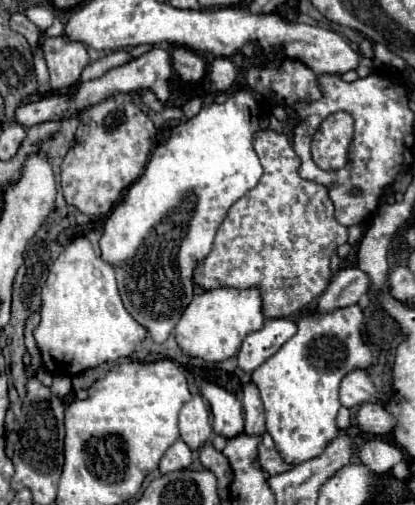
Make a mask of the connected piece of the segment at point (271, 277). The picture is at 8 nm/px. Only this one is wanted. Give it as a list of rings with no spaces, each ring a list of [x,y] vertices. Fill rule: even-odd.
[[[259,130],[255,132],[255,152],[259,154],[259,160],[261,160],[261,166],[263,166],[263,176],[259,180],[259,184],[255,188],[251,188],[243,198],[239,198],[227,212],[227,218],[223,220],[223,224],[219,226],[217,230],[217,236],[215,236],[215,244],[213,244],[213,250],[209,252],[207,258],[203,258],[201,262],[197,262],[195,266],[195,272],[193,272],[193,280],[203,288],[203,290],[213,290],[213,288],[221,288],[221,286],[231,286],[231,288],[259,288],[261,290],[261,298],[263,300],[269,300],[269,306],[263,306],[263,314],[265,318],[289,318],[289,316],[295,316],[299,314],[303,308],[307,308],[311,302],[315,302],[323,290],[327,288],[333,272],[331,272],[331,254],[347,242],[347,228],[341,226],[335,216],[333,216],[333,202],[329,200],[329,194],[327,194],[327,188],[321,186],[321,184],[315,184],[315,182],[309,182],[309,180],[303,180],[297,170],[299,170],[299,156],[295,154],[293,150],[293,144],[283,136],[283,134],[277,134],[273,130]]]

